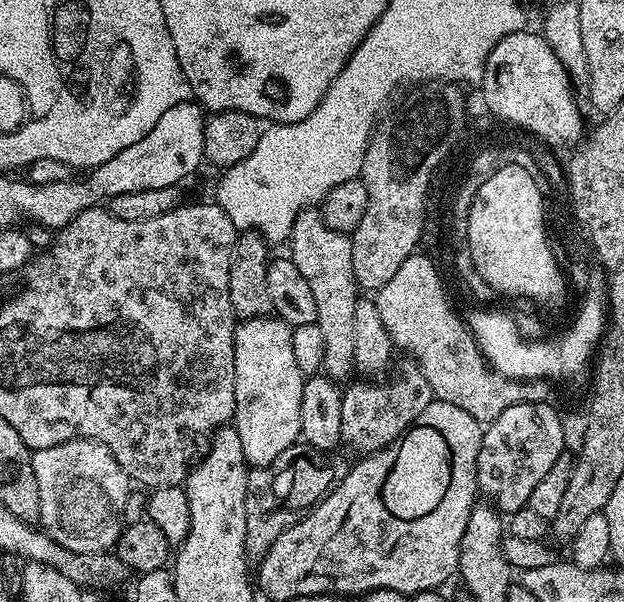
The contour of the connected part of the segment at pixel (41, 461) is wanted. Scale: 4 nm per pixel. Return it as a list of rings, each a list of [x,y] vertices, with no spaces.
[[[72,439],[33,451],[35,481],[39,481],[40,524],[49,536],[71,553],[104,555],[117,546],[123,526],[123,507],[131,480],[115,457],[94,439]]]

